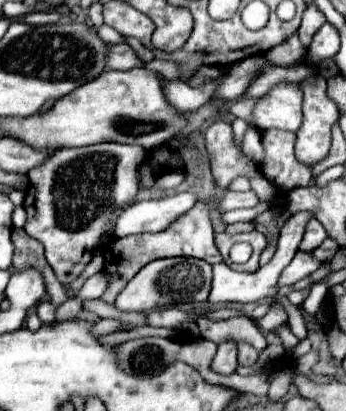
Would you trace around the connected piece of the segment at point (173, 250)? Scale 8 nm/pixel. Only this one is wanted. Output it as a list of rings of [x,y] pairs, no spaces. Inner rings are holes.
[[[198,201],[186,215],[182,215],[166,231],[160,231],[160,233],[142,233],[142,235],[130,235],[130,237],[124,237],[124,239],[114,239],[114,243],[110,243],[110,247],[106,249],[104,273],[110,277],[110,287],[102,295],[102,301],[114,303],[116,295],[124,289],[124,285],[146,263],[154,261],[154,259],[178,257],[178,255],[204,259],[210,265],[222,261],[222,255],[220,255],[218,247],[214,245],[214,227],[212,227],[212,221],[210,221],[210,205],[208,205],[208,201]]]

